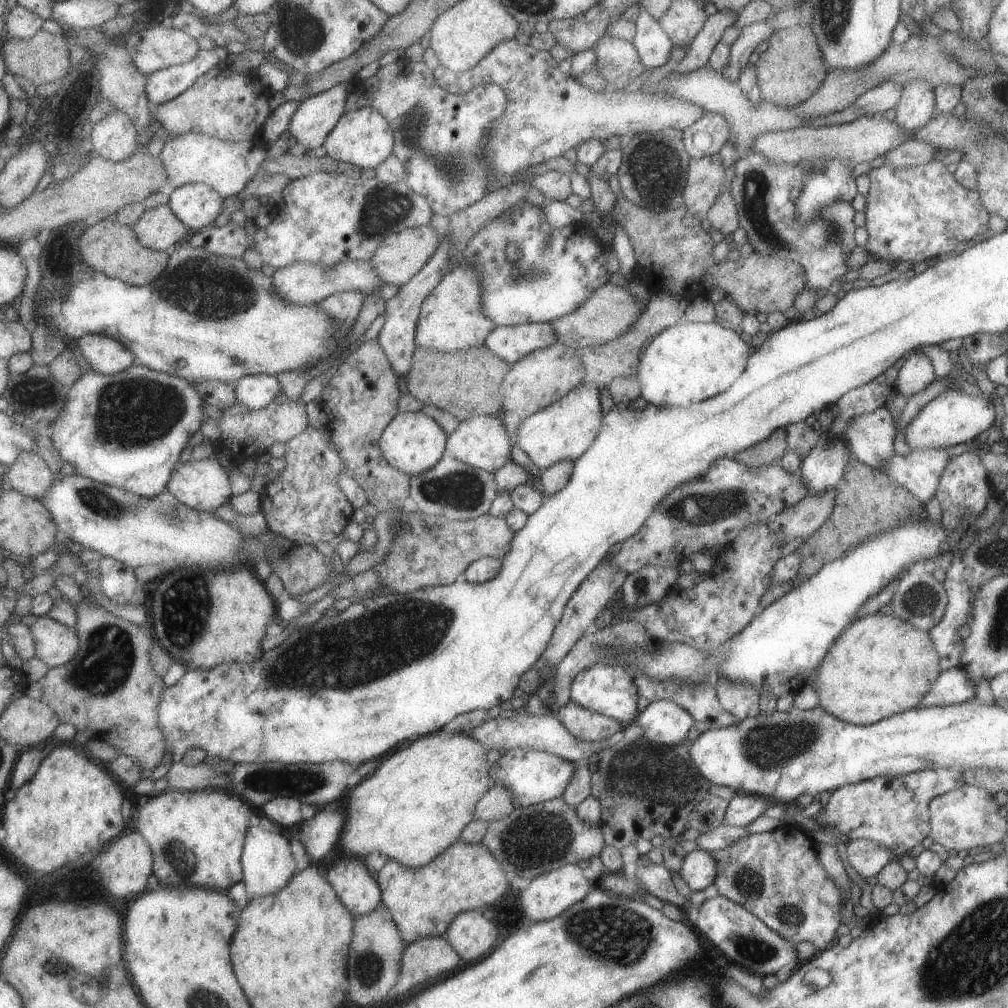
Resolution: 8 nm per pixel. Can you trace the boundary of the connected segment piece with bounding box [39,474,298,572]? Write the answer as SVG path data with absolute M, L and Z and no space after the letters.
M77 474L61 476L59 479L56 477L53 488L49 488L49 492L39 500L51 512L61 536L68 537L71 541L81 544L83 548L93 550L102 556L115 558L132 568L159 564L165 570L175 572L183 566L199 564L204 568L233 570L241 566L253 567L259 560L267 560L270 565L273 560L287 558L292 548L298 545L293 544L291 540L286 540L283 546L279 542L281 536L271 529L261 532L261 536L249 536L249 534L243 536L239 528L235 528L233 524L227 524L215 514L212 516L209 512L197 512L182 504L181 500L177 500L169 490L165 490L157 498L145 498Z

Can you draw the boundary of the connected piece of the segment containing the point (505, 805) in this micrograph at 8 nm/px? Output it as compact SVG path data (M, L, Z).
M495 784L495 788L492 787L477 804L473 820L493 823L506 818L517 808L509 788L505 788L503 784Z

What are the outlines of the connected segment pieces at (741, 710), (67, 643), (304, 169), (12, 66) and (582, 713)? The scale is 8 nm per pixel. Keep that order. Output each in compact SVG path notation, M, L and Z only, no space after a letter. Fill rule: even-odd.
M716 680L713 683L719 705L737 721L751 718L759 713L760 692L749 684L729 684L729 680Z
M47 616L38 617L29 628L37 642L36 658L50 668L68 664L80 652L80 637L74 626L61 624Z
M285 153L282 156L274 157L272 160L265 160L262 165L264 171L269 173L285 174L292 180L310 176L318 171L326 171L327 173L340 173L352 178L361 178L361 168L356 165L337 161L331 156L325 155L322 158L291 156Z
M41 30L37 36L28 40L11 37L4 44L4 60L8 64L9 72L16 76L26 77L35 86L51 84L57 80L65 80L71 72L71 52L67 37L63 32L51 34L47 30Z
M573 701L558 710L556 715L567 726L567 730L583 742L603 742L619 736L625 730L615 720L591 712Z

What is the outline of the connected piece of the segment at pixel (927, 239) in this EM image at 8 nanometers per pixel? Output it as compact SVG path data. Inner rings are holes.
M937 159L915 167L896 168L885 163L881 168L871 169L868 176L869 192L864 210L867 242L864 247L873 259L893 264L905 261L912 266L926 258L951 254L957 244L967 244L972 242L973 236L989 232L987 221L990 214L981 205L976 190L960 186Z

